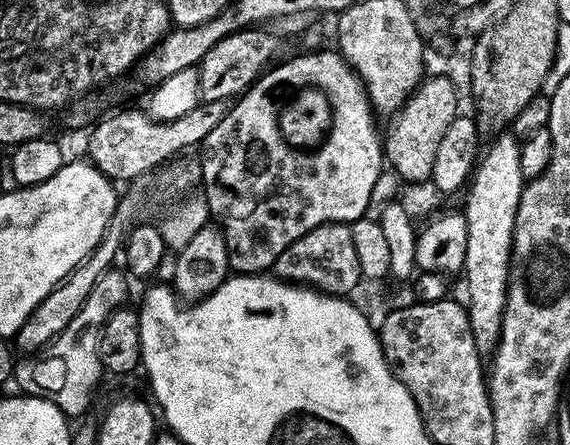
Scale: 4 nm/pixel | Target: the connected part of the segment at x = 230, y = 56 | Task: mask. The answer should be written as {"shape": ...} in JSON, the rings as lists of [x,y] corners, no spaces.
{"shape":[[[268,29],[236,31],[232,35],[222,37],[222,41],[218,41],[214,49],[206,53],[206,57],[198,64],[200,97],[203,102],[235,100],[264,74],[269,64],[277,58],[276,39],[270,32],[264,30]]]}

